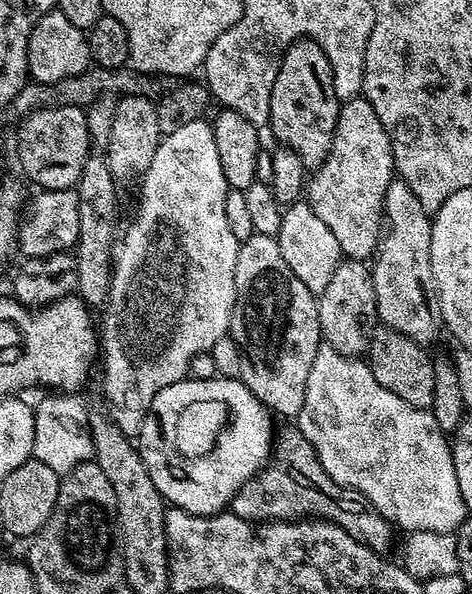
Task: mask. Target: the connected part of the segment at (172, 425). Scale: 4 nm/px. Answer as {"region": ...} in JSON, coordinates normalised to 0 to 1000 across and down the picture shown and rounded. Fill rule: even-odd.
{"region":[[[441,631],[428,638],[390,638],[350,652],[324,672],[320,689],[290,737],[290,754],[303,768],[307,786],[331,815],[333,827],[341,830],[350,845],[360,847],[369,855],[388,857],[394,864],[411,864],[417,870],[445,870],[453,865],[475,862],[496,845],[498,830],[523,810],[542,801],[568,781],[566,761],[574,756],[574,702],[566,689],[540,670],[540,662],[523,648],[513,648],[489,631]]]}

